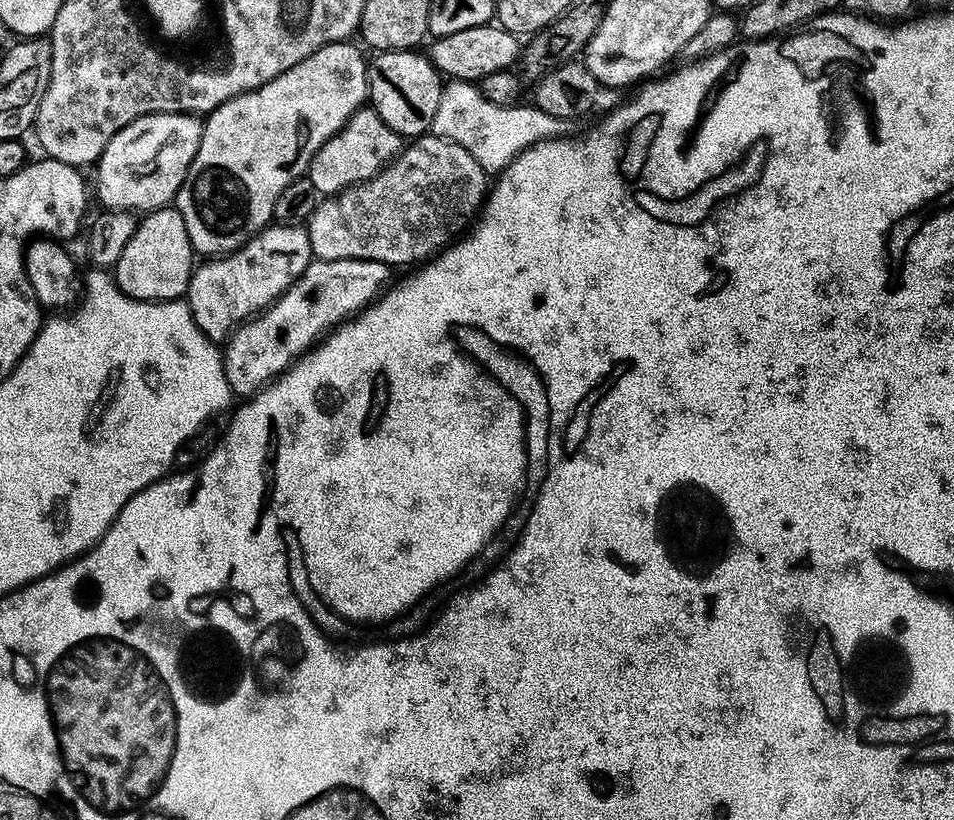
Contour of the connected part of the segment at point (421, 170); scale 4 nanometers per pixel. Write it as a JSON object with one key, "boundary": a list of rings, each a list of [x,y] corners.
{"boundary":[[[433,134],[415,137],[409,144],[412,145],[410,145],[409,148],[407,145],[395,160],[390,161],[386,167],[381,168],[378,174],[374,174],[374,178],[370,178],[361,184],[350,186],[346,190],[337,192],[335,196],[321,199],[319,203],[317,203],[316,208],[306,221],[310,246],[312,247],[312,254],[315,259],[345,260],[346,258],[354,258],[355,260],[382,262],[389,266],[395,266],[395,264],[412,264],[408,266],[416,266],[447,248],[450,242],[455,241],[457,237],[477,219],[478,213],[483,209],[485,199],[490,191],[490,176],[489,173],[484,170],[483,166],[475,160],[473,154],[470,154],[468,150],[460,146],[458,142],[450,141],[444,137],[438,137]]]}

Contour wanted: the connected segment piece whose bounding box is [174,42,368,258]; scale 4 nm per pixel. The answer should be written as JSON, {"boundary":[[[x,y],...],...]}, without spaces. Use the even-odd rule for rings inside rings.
{"boundary":[[[341,42],[338,44],[324,44],[318,50],[314,50],[314,54],[302,58],[302,62],[290,66],[290,70],[278,74],[276,78],[266,82],[261,88],[255,88],[249,92],[231,96],[226,102],[222,102],[217,106],[213,112],[207,113],[200,130],[198,154],[194,154],[194,162],[190,162],[190,170],[186,174],[186,178],[182,182],[182,186],[178,190],[174,201],[174,206],[182,214],[182,222],[186,222],[186,234],[190,234],[193,253],[200,258],[224,256],[228,252],[241,248],[247,240],[254,238],[263,228],[273,223],[274,204],[278,199],[278,194],[281,194],[286,186],[290,186],[292,182],[307,173],[310,162],[316,157],[318,149],[344,127],[349,117],[365,107],[367,100],[368,69],[366,67],[366,56],[363,56],[352,45],[352,42]]]}

